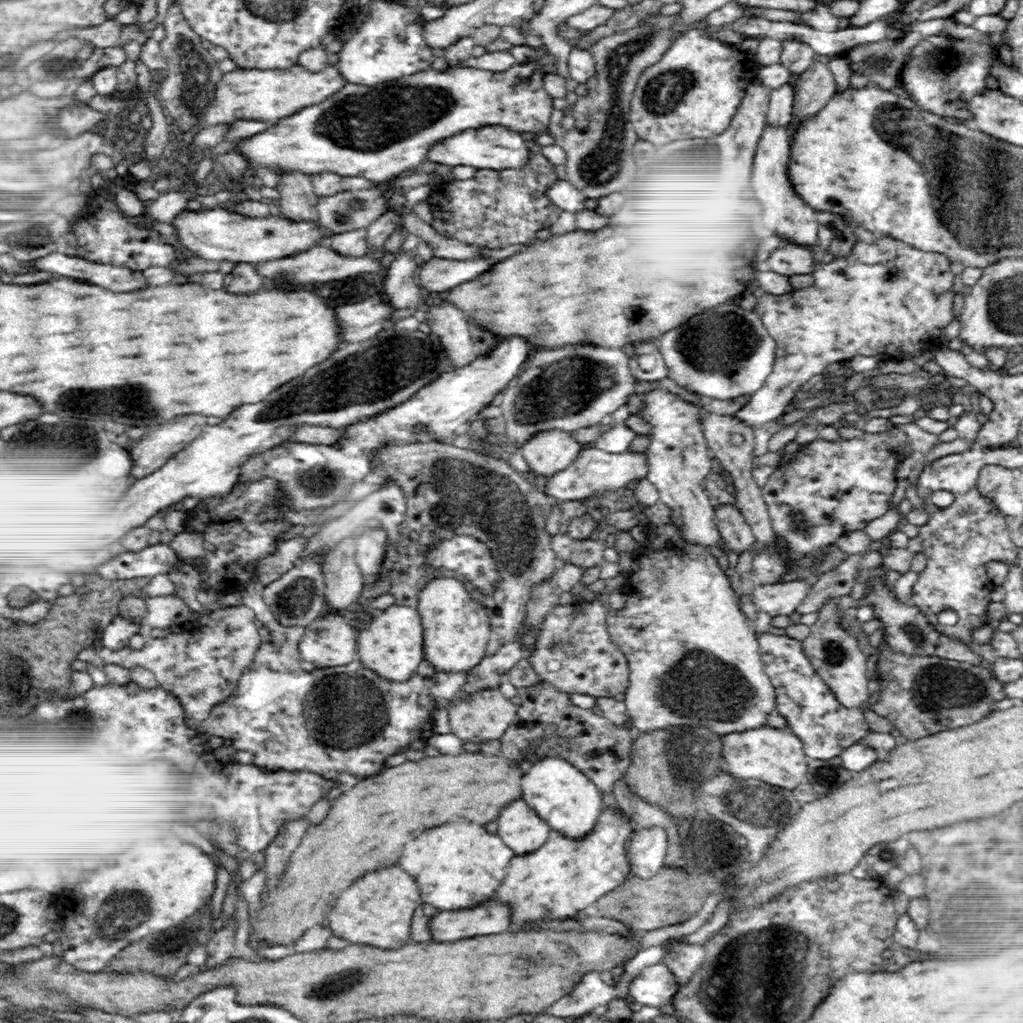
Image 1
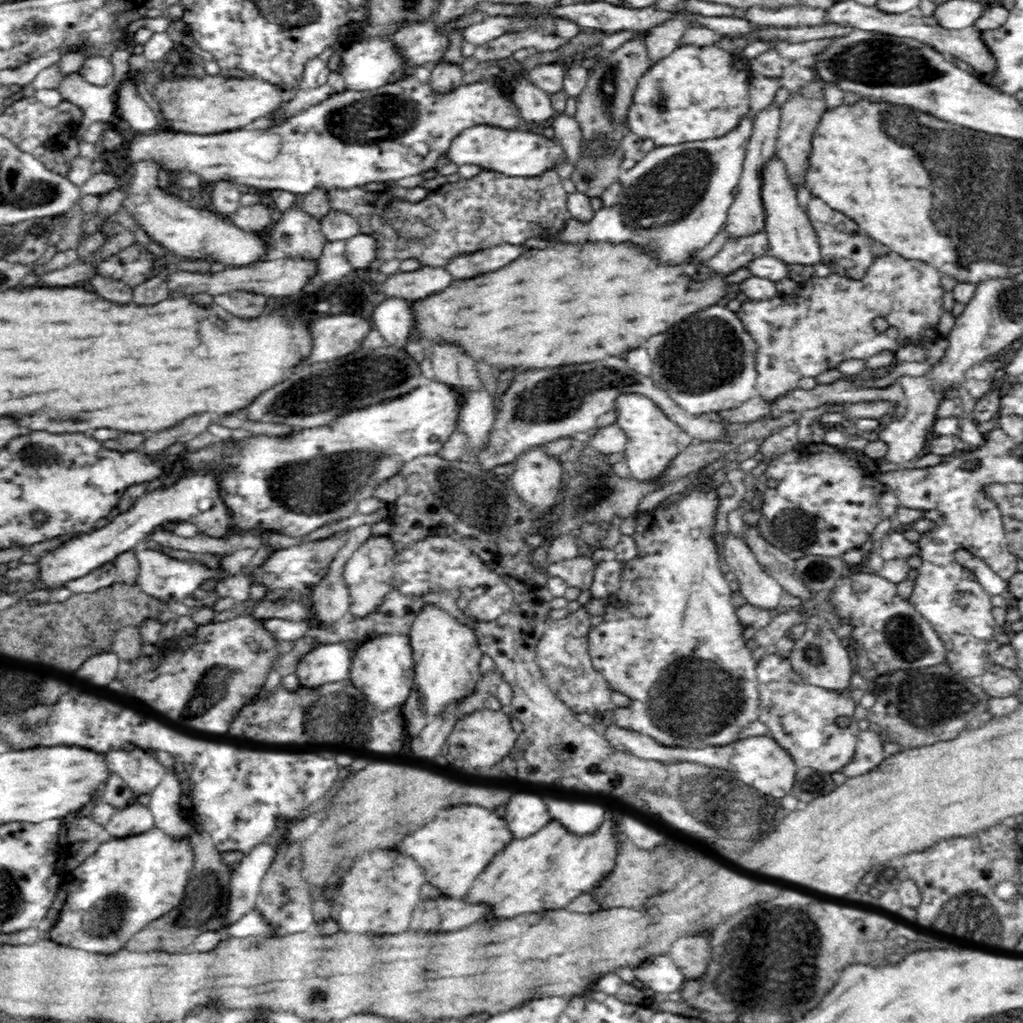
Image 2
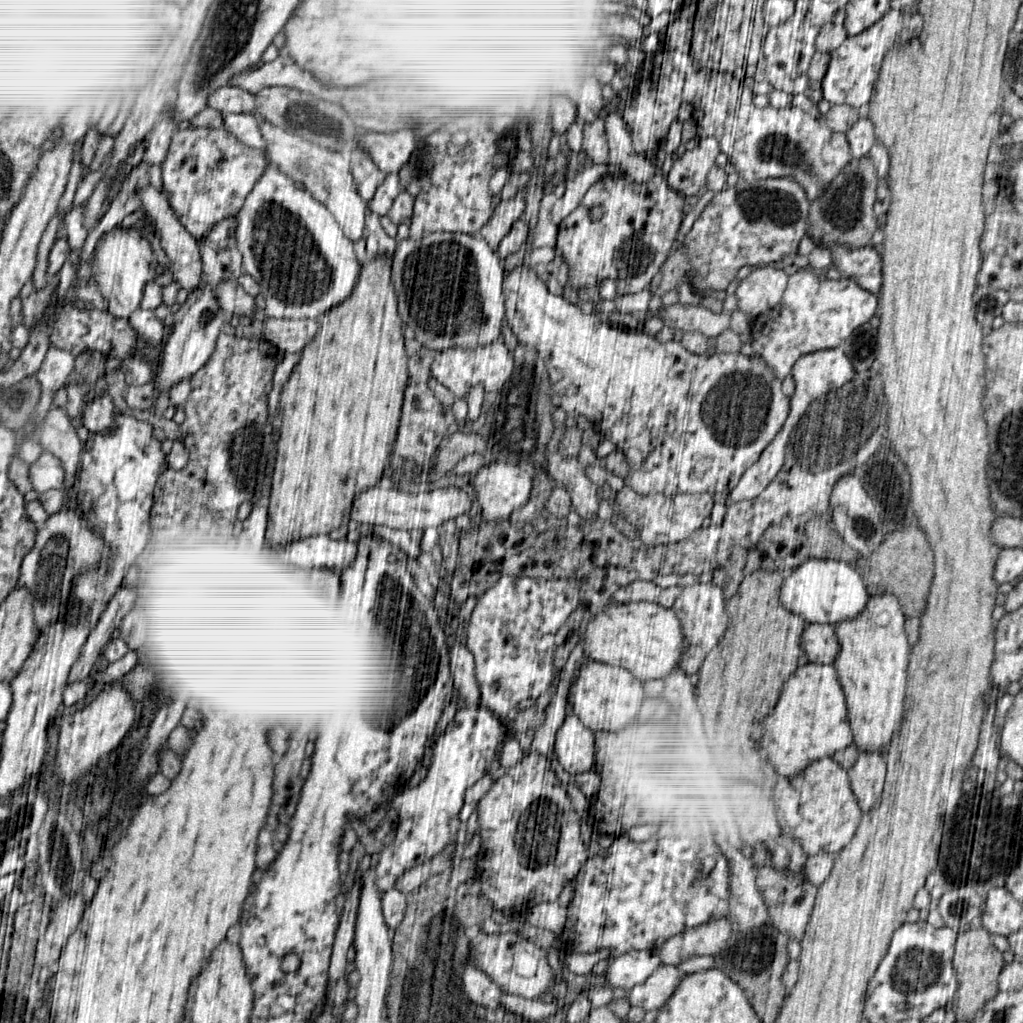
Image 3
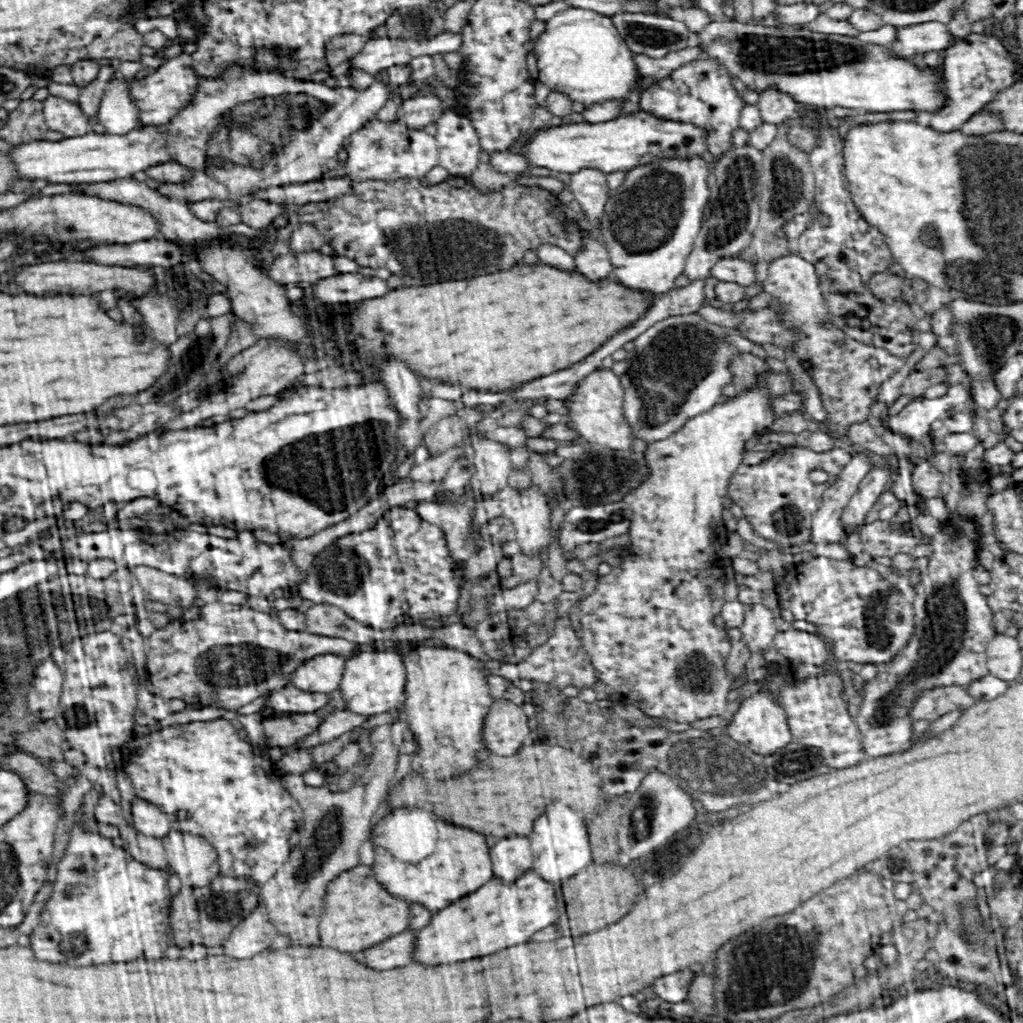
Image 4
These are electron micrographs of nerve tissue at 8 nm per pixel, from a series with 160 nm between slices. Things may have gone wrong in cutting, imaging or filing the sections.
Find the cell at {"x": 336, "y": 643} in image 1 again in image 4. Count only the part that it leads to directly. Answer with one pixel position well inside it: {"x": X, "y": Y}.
{"x": 323, "y": 674}

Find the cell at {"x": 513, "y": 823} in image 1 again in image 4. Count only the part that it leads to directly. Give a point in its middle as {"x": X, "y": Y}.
{"x": 512, "y": 857}

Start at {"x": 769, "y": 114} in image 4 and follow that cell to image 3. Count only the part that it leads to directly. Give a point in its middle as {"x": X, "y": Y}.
{"x": 231, "y": 99}

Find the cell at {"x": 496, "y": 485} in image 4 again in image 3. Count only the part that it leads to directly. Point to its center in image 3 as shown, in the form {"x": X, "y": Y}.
{"x": 389, "y": 506}

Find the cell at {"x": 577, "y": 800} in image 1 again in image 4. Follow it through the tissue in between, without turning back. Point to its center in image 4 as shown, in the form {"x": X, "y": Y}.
{"x": 560, "y": 845}

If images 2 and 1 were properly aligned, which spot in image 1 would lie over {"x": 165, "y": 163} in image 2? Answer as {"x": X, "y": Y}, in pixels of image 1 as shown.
{"x": 166, "y": 159}

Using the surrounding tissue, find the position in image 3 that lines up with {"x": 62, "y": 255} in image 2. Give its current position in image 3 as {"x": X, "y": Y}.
{"x": 91, "y": 815}

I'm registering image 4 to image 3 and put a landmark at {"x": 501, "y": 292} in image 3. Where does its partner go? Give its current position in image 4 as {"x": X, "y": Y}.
{"x": 708, "y": 413}

